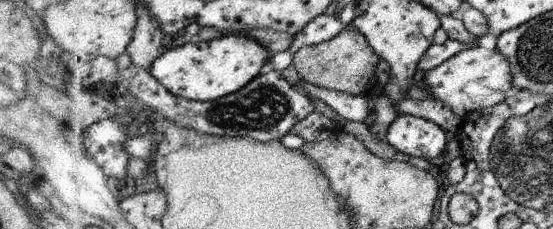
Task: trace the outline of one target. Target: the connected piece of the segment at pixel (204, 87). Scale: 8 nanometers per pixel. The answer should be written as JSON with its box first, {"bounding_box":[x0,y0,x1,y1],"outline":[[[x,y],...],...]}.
{"bounding_box":[150,33,271,102],"outline":[[[224,33],[210,41],[188,42],[183,46],[166,49],[162,57],[154,61],[150,73],[166,84],[172,93],[207,102],[222,99],[254,82],[260,77],[264,65],[271,61],[271,51],[256,39],[234,33]]]}

